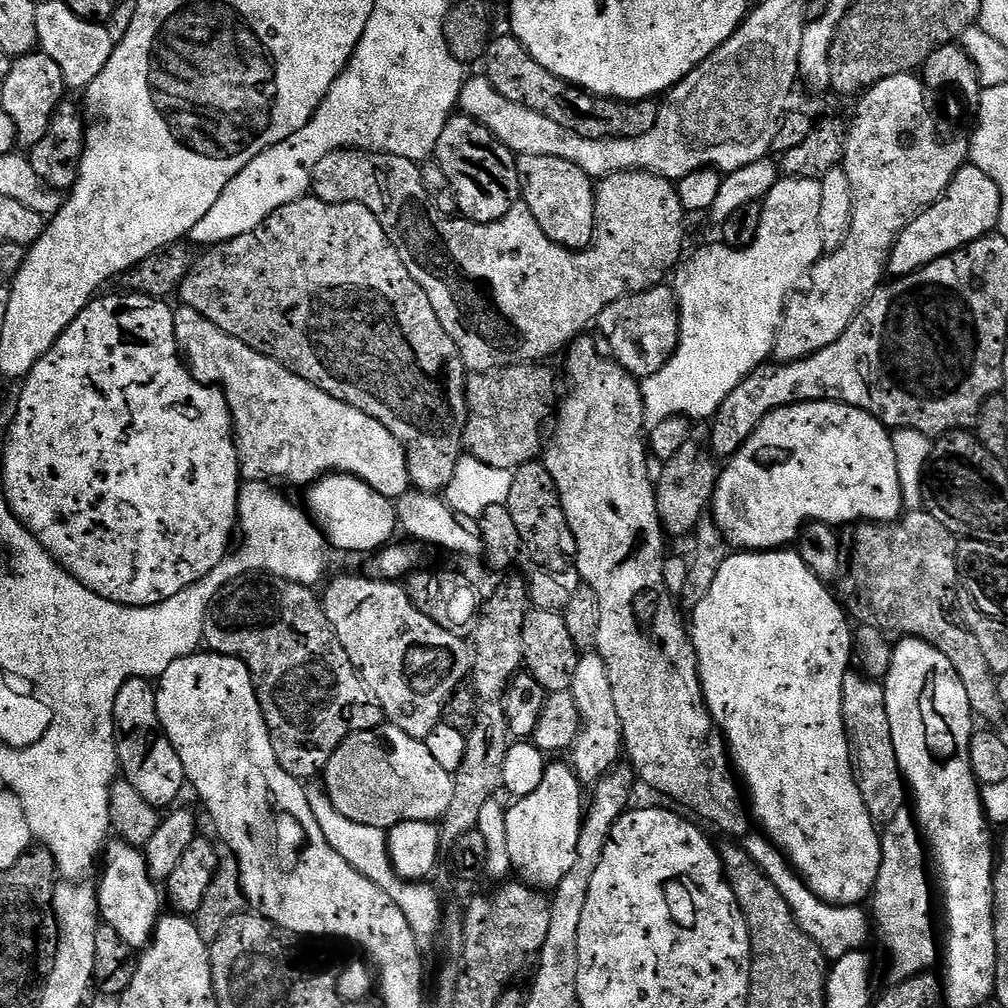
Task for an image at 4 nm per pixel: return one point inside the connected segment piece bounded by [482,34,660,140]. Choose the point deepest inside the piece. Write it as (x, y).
(512, 71)

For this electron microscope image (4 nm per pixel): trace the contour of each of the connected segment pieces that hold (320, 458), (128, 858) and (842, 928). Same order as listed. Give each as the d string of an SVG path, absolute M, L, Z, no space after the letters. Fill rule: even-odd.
M177 307L174 311L174 334L179 351L186 355L192 377L199 384L219 388L226 398L236 434L236 452L240 455L240 474L245 481L277 482L276 480L288 479L296 484L311 486L321 476L340 473L356 476L378 490L378 494L389 498L399 498L408 493L412 482L408 454L404 451L402 442L398 442L398 438L394 438L394 434L390 434L382 422L318 390L318 386L306 382L274 358L218 330L218 326L202 318L198 310Z
M116 838L107 845L106 855L102 860L102 868L103 864L104 873L100 876L100 884L98 883L101 921L103 921L107 927L118 930L118 935L123 938L130 947L137 950L143 950L152 943L153 933L156 930L156 924L160 921L162 915L162 909L160 909L160 900L162 904L161 889L159 892L159 890L156 889L159 888L157 881L150 878L143 851L135 848L133 844L126 843L125 840Z
M749 834L743 837L742 847L750 854L752 861L764 871L766 878L770 878L774 886L778 886L778 894L786 898L786 906L790 906L798 926L823 950L829 961L835 962L838 958L865 947L864 939L867 938L868 932L870 936L870 916L863 907L851 904L831 904L818 898L808 889L808 885L796 873L796 869L788 863L783 852L763 835Z

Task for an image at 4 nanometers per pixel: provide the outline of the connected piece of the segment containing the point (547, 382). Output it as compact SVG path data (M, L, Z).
M540 362L515 364L497 372L477 372L467 377L468 421L464 431L467 455L478 458L478 462L486 462L486 466L498 466L498 470L507 472L529 464L541 455L546 440L544 419L558 400L556 376L544 367L548 366Z

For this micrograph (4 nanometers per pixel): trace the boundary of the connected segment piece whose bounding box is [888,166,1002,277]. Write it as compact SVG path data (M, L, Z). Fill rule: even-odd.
M971 166L958 169L944 195L915 216L896 239L888 259L888 272L893 277L917 272L922 266L988 235L1000 223L1001 206L1002 198L994 178Z

